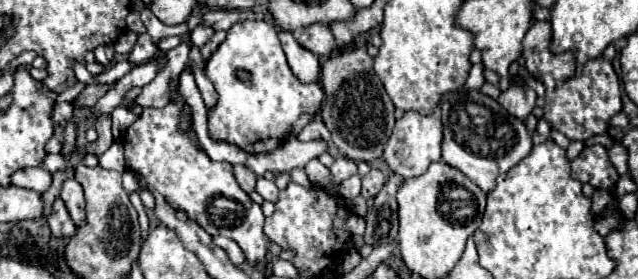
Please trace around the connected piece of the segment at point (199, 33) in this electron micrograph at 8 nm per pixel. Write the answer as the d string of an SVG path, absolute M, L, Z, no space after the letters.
M197 26L197 28L193 30L193 34L191 34L191 44L193 44L195 48L201 48L211 36L213 36L213 30L211 30L211 28Z

